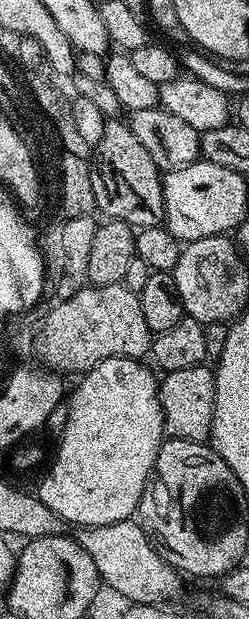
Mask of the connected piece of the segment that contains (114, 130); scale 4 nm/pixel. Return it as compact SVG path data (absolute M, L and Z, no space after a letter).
M108 118L105 133L93 149L99 158L93 167L97 180L97 207L111 221L128 223L132 229L158 227L163 223L163 181L161 168L149 157L141 141L133 137L130 126L122 118Z

